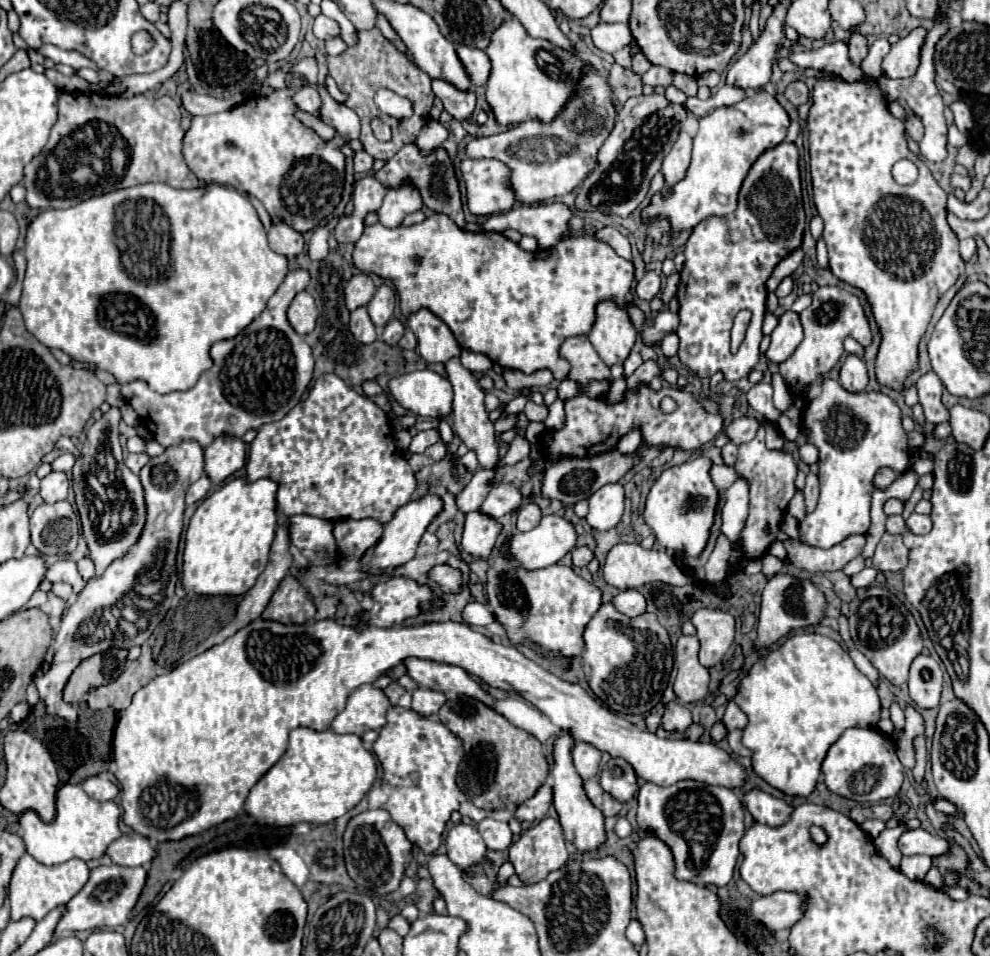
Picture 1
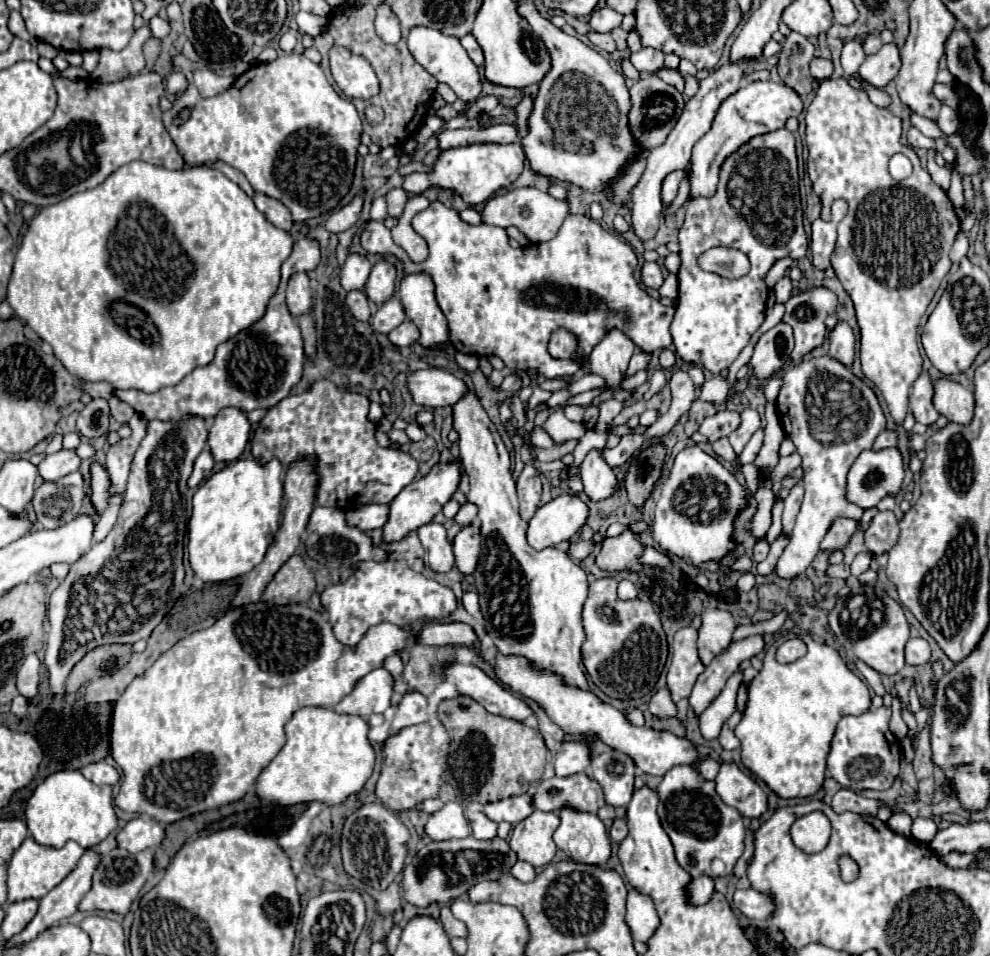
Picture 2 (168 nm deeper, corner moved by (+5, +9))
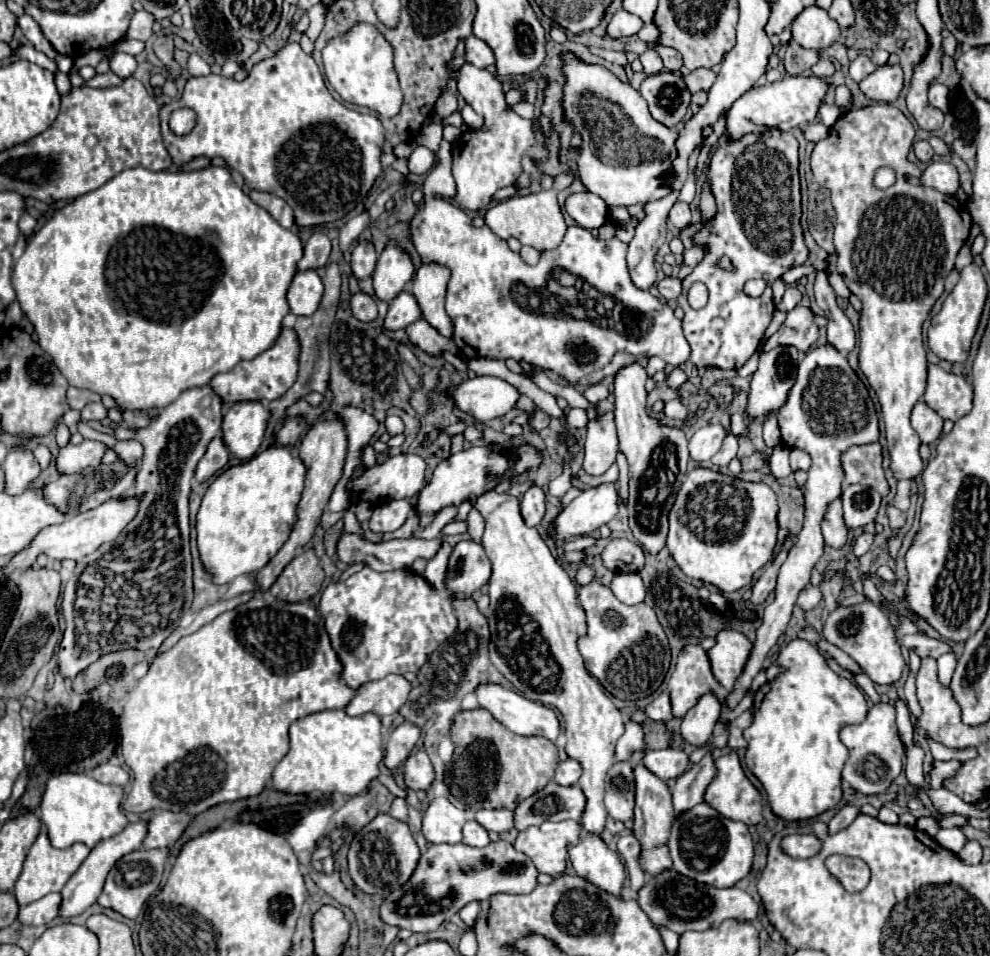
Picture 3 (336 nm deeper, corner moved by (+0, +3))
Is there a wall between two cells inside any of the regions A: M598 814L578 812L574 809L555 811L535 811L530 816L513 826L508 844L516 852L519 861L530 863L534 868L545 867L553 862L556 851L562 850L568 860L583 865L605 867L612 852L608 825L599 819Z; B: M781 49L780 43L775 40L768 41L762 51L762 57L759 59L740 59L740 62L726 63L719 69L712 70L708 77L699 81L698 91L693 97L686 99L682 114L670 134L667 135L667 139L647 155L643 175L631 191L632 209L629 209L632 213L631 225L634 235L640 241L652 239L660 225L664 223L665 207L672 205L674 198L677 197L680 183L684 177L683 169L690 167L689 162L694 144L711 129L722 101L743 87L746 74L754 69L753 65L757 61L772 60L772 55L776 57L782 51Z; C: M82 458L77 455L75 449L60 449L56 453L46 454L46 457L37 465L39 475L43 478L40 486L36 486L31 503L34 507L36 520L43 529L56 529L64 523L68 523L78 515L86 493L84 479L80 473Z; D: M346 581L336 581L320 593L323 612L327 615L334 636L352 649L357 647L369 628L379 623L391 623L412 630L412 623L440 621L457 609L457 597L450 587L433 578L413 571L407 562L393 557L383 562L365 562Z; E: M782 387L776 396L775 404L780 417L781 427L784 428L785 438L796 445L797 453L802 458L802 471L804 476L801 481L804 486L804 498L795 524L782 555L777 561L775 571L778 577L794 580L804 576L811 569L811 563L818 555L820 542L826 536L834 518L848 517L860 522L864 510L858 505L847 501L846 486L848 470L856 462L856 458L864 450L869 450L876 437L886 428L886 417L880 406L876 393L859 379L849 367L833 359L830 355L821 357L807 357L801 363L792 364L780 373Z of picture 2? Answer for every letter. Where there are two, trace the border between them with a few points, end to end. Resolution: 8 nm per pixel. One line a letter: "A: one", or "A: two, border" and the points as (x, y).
A: two, border (559, 812), (559, 824), (552, 834), (552, 839), (557, 849)
B: two, border (682, 170), (673, 170), (662, 181), (660, 196), (665, 206)
C: two, border (77, 470), (64, 475), (58, 481), (44, 481)
D: one
E: one

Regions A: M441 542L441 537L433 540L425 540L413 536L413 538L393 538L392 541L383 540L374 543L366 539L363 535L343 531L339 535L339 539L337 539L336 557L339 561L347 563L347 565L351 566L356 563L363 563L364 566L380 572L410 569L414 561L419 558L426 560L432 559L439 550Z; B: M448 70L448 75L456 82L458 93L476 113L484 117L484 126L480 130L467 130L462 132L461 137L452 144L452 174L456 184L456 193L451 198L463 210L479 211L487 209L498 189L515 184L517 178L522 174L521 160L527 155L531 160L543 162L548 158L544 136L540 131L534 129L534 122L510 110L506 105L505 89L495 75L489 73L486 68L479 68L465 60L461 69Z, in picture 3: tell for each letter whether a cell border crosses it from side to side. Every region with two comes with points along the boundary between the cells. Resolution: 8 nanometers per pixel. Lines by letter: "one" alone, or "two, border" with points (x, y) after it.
A: one
B: one

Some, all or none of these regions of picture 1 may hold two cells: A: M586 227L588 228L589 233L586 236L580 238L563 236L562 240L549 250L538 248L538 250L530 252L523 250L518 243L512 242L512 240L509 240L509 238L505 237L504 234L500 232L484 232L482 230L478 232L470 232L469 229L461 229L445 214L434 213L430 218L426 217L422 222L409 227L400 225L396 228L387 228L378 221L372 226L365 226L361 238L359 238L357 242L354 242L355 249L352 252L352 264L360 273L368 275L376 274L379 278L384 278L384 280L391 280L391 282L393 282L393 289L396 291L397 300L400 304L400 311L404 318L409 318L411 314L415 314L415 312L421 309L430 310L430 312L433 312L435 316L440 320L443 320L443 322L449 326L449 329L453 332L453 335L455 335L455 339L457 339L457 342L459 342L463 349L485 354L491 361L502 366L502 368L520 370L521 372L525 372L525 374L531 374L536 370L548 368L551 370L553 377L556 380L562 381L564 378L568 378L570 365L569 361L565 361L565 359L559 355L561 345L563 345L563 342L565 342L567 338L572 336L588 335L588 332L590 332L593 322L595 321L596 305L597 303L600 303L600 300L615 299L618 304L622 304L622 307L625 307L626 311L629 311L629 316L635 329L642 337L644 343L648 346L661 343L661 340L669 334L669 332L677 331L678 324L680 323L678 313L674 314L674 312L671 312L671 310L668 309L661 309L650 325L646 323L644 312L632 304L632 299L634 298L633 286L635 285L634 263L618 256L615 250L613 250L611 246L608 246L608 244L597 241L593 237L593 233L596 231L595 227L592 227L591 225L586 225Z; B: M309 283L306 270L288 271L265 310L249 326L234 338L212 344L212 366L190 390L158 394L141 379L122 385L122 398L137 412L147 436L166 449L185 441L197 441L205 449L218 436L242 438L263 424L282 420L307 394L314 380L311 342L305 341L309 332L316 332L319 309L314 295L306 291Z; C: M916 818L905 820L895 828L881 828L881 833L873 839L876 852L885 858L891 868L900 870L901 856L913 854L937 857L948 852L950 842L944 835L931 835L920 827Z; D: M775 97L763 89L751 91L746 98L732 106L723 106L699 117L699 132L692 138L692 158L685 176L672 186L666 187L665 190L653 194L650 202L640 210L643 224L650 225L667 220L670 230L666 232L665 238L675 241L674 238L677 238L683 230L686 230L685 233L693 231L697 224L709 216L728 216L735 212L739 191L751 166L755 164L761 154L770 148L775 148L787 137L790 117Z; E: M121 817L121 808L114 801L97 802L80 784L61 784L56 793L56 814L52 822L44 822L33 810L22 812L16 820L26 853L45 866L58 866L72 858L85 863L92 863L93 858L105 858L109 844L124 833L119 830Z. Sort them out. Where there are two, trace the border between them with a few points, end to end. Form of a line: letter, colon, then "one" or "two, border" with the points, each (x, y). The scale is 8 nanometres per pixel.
A: one
B: two, border (305, 291), (300, 290), (292, 298), (286, 310), (286, 317), (288, 323), (306, 338)
C: two, border (919, 827), (907, 830), (896, 841), (897, 850), (901, 855)
D: one
E: one

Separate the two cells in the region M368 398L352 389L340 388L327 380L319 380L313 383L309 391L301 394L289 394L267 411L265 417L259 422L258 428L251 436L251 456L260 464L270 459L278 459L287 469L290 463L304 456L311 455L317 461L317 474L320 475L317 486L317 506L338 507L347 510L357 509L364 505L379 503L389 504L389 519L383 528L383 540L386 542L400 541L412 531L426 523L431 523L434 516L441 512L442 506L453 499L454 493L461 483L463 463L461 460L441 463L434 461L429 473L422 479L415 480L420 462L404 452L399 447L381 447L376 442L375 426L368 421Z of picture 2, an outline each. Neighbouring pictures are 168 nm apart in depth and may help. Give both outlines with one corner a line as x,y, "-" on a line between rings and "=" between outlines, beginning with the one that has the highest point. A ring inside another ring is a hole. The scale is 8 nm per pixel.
327,380
316,381
309,391
289,394
267,411
259,422
258,428
252,433
251,456
260,464
270,459
278,459
286,469
290,463
304,456
315,457
317,474
320,475
317,486
317,506
338,507
347,512
372,503
389,504
404,490
404,487
415,480
420,462
410,455
410,452
406,453
394,446
381,447
376,442
375,426
368,421
371,404
366,396
352,389
340,388
=
459,459
447,463
434,461
429,473
422,479
414,480
404,487
404,490
389,503
389,519
383,528
383,540
386,542
400,541
408,533
417,532
420,526
431,523
434,516
441,512
442,506
453,499
461,483
463,472
463,463

